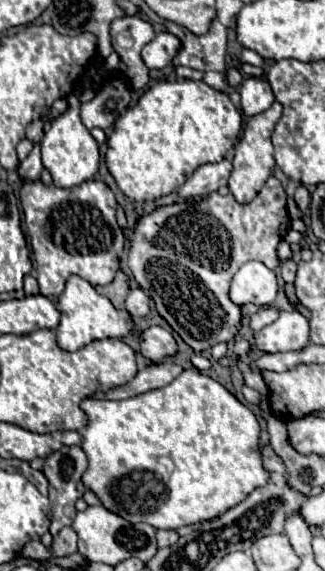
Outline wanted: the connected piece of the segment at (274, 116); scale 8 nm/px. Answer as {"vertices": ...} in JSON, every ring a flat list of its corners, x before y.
{"vertices":[[275,100,269,110,245,120,243,136,241,136,239,144,235,146,233,170,231,170,231,178,229,178,229,190,235,196,235,200,241,202,241,204,247,204,247,202,251,202,257,196,257,192,263,188,265,180,271,176,271,172,275,168,271,134,273,134,273,128,275,128,279,118,281,118,281,104]]}

